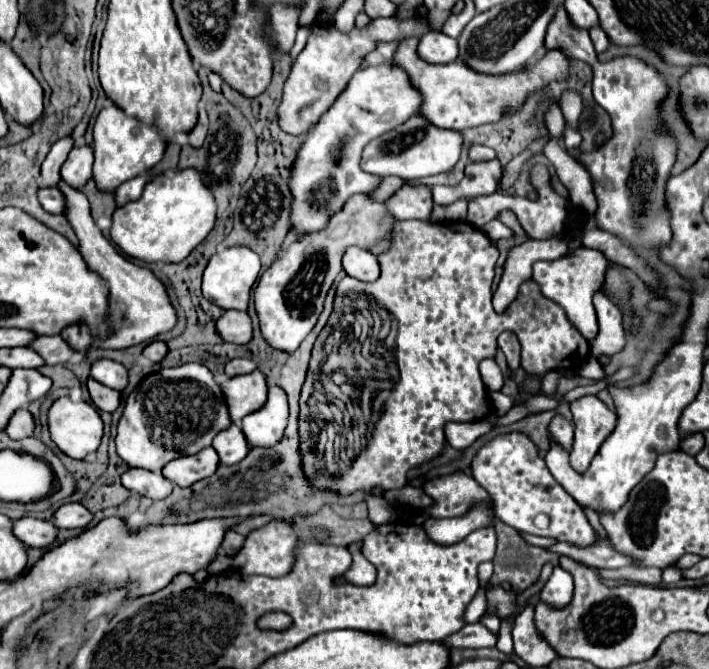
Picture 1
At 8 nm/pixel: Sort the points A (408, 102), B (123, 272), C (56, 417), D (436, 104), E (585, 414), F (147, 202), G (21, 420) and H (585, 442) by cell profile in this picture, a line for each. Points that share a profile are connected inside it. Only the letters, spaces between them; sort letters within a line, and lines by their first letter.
A
B
C
D
E H
F
G

